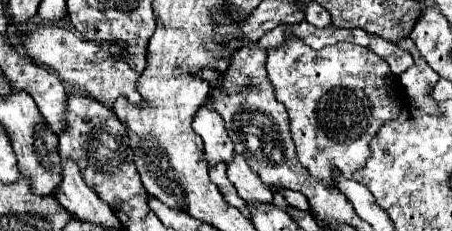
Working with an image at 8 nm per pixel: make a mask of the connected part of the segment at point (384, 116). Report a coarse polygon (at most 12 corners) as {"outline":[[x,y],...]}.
{"outline":[[354,43],[270,49],[300,163],[328,185],[404,107]]}

